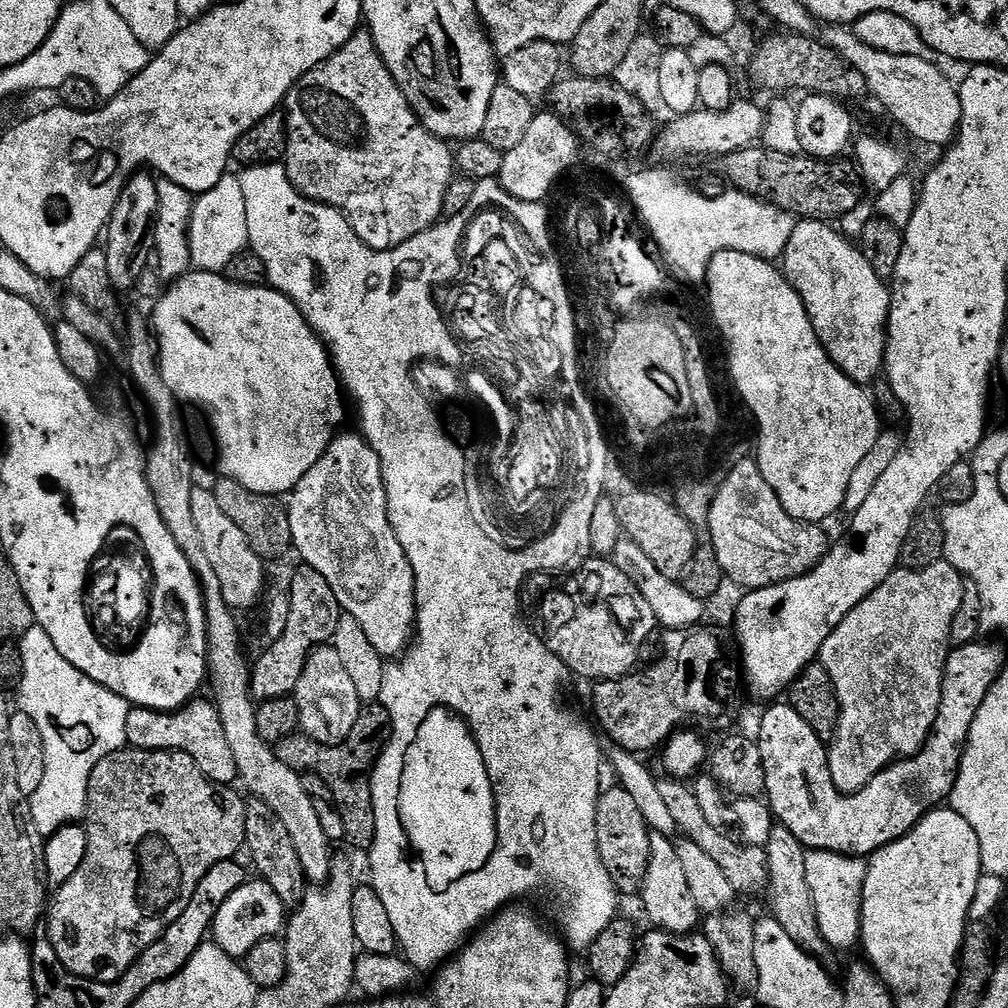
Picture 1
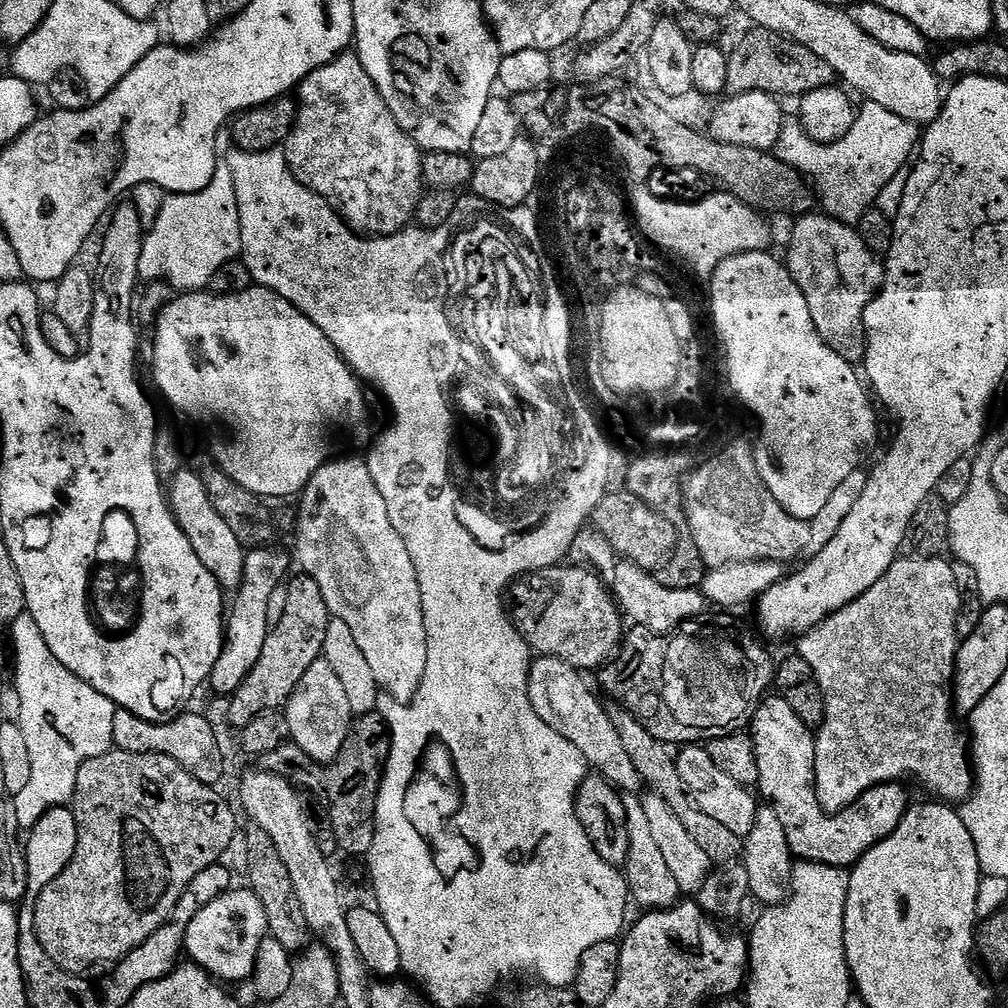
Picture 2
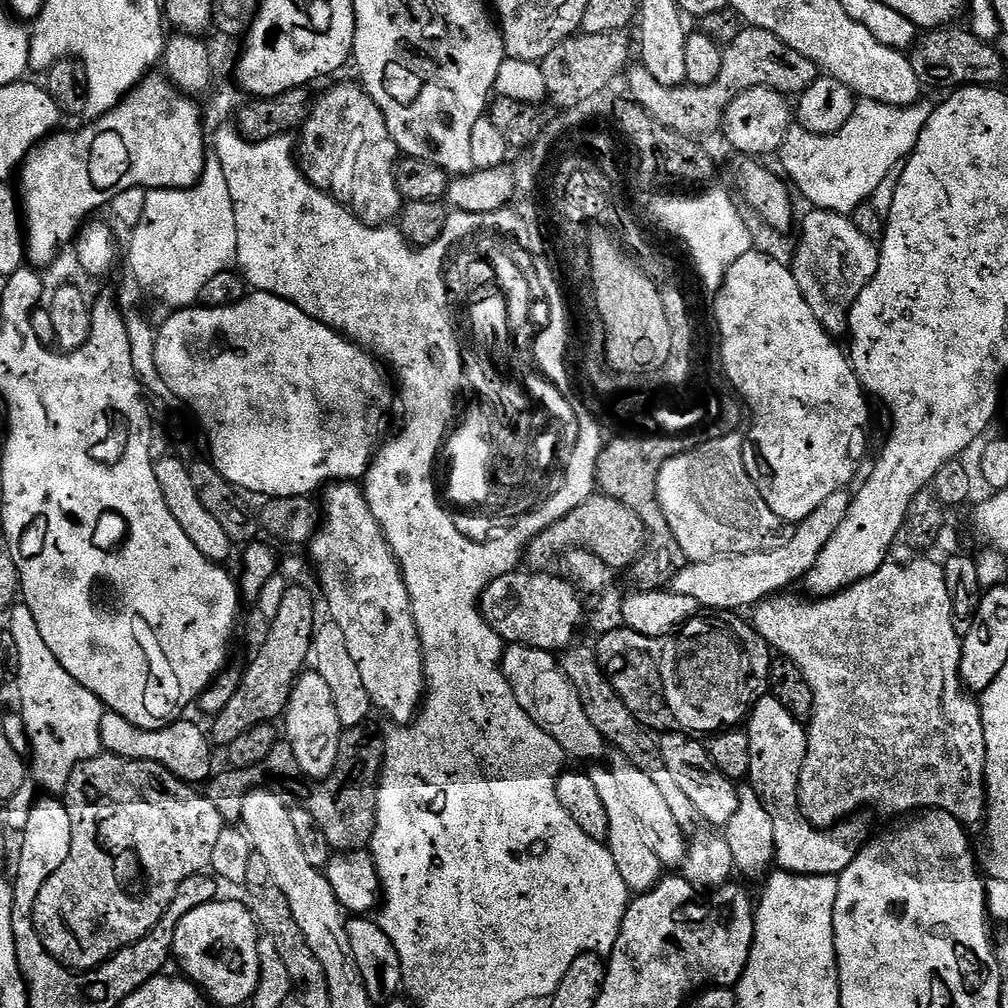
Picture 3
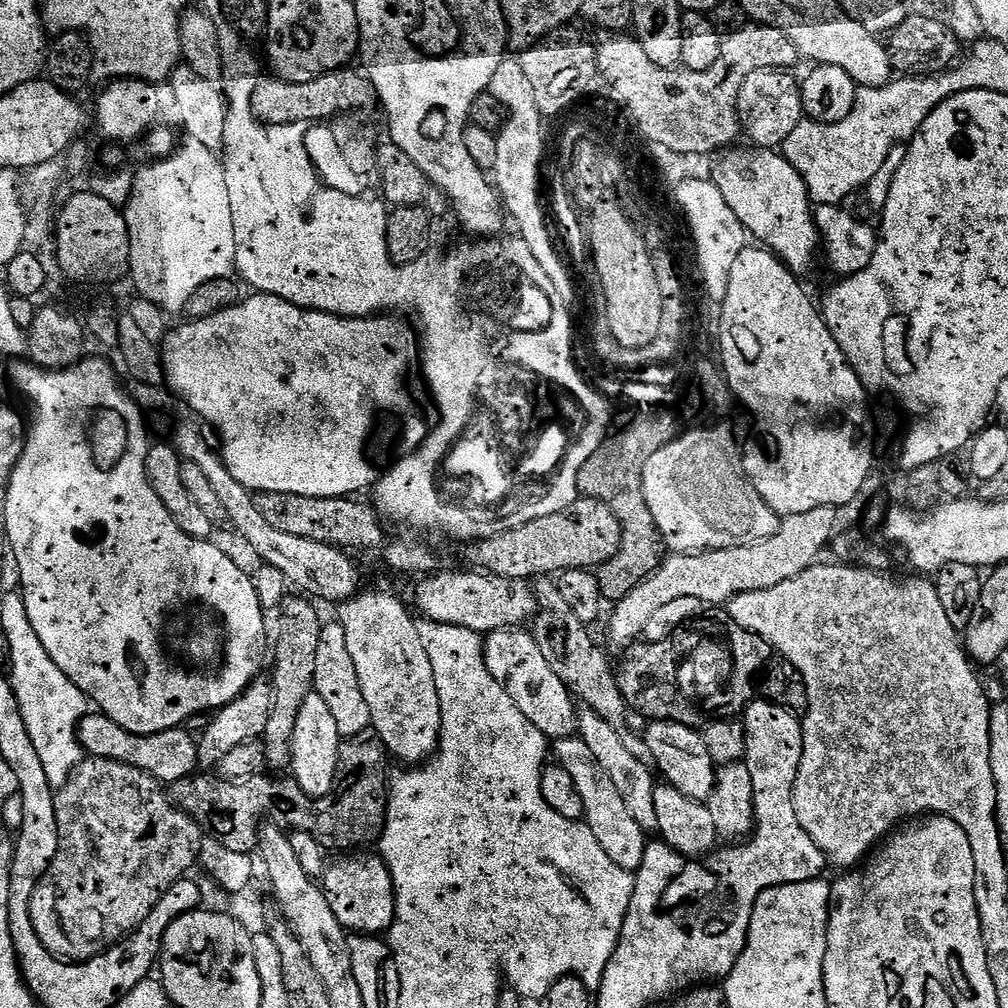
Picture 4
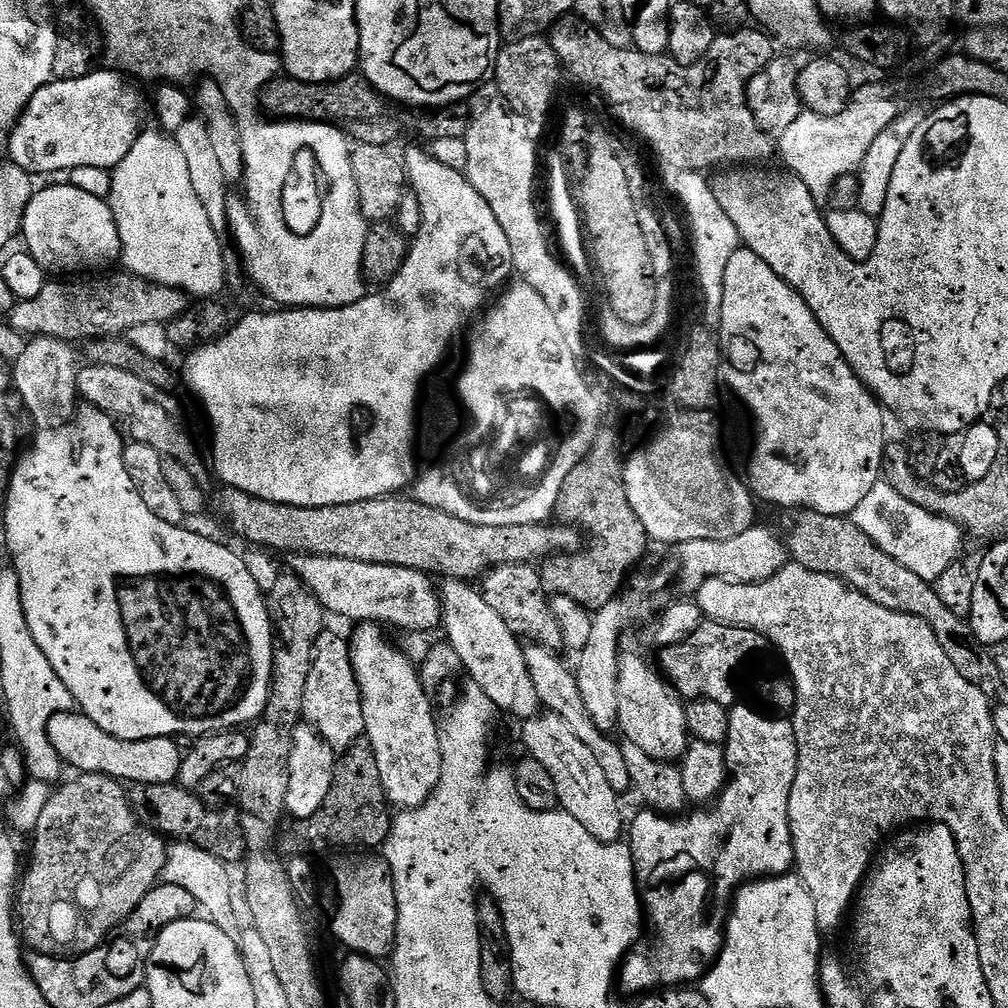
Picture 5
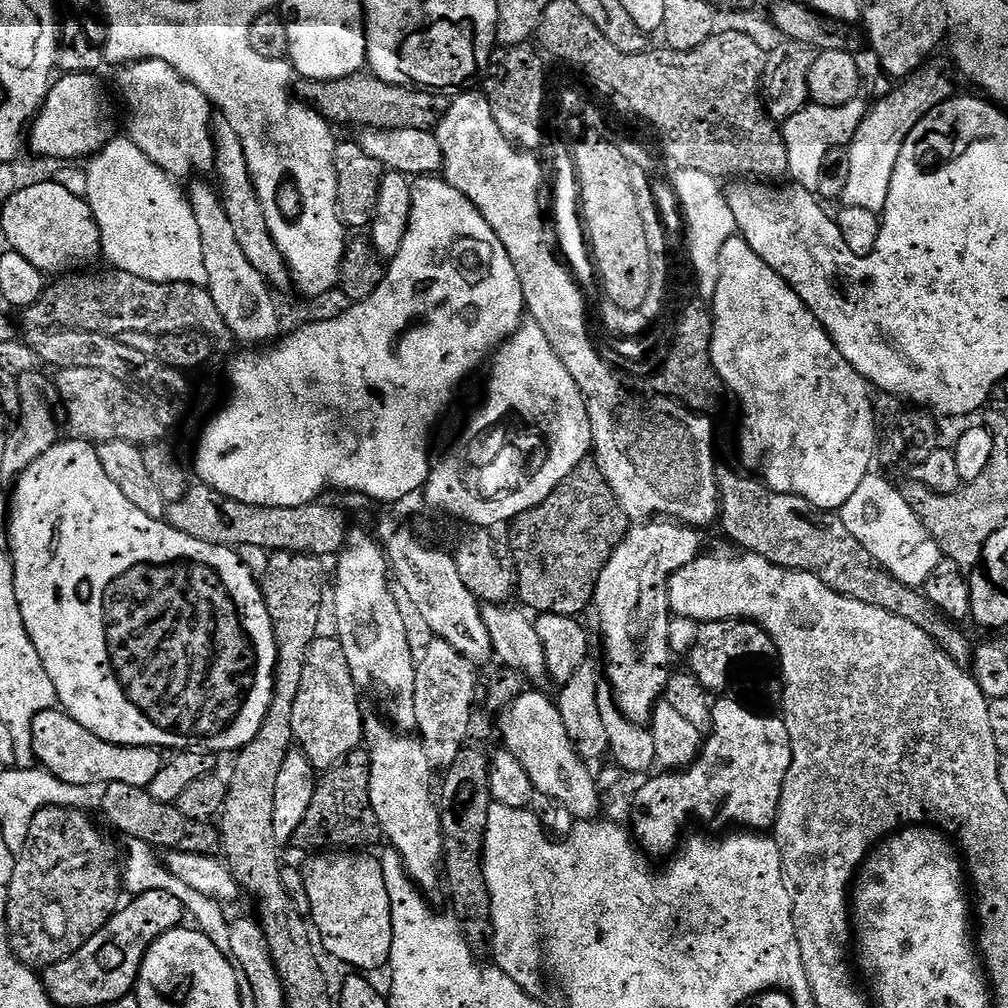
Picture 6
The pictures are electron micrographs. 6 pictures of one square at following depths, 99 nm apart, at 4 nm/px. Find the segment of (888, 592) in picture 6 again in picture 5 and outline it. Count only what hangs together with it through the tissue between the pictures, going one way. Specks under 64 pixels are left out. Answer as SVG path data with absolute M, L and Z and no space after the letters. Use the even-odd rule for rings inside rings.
M807 510L795 513L792 525L786 535L786 547L789 557L795 563L802 565L806 570L814 570L818 574L831 574L839 576L850 588L866 594L870 602L878 602L878 606L886 606L886 610L898 610L904 614L922 618L934 630L934 636L946 650L946 658L954 662L958 674L966 678L982 694L991 697L994 690L992 683L997 683L998 673L994 663L994 656L988 652L989 645L973 642L968 637L972 636L972 625L967 619L958 614L953 614L944 605L935 587L929 581L918 578L914 570L906 570L902 562L890 558L856 525L856 521L847 516L827 516ZM960 636L966 636L969 640L960 640ZM972 643L972 644L971 644Z

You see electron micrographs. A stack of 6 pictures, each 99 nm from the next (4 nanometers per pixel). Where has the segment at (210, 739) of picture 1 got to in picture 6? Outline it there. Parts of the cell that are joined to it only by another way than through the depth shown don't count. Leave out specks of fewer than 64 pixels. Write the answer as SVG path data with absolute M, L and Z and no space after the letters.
M49 710L36 718L35 754L37 761L62 782L74 786L107 786L126 782L126 786L149 789L166 763L159 748L135 748L111 744L86 730L63 710Z

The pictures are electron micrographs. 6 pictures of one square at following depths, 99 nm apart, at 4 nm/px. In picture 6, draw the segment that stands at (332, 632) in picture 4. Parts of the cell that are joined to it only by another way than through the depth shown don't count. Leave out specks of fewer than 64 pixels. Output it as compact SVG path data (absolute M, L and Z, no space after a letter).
M321 635L314 643L308 655L306 670L302 674L302 690L298 690L298 698L294 702L294 741L299 751L308 757L313 768L331 770L346 759L354 749L361 747L365 739L364 721L366 712L360 709L360 692L356 680L352 677L350 662L346 658L346 650L335 635Z

